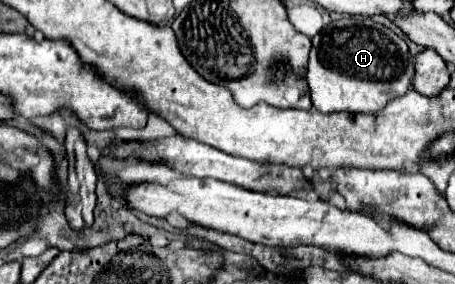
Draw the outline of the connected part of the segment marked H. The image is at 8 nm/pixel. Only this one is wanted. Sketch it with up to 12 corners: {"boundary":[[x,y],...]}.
{"boundary":[[344,16],[314,38],[314,108],[376,112],[412,88],[402,36]]}

